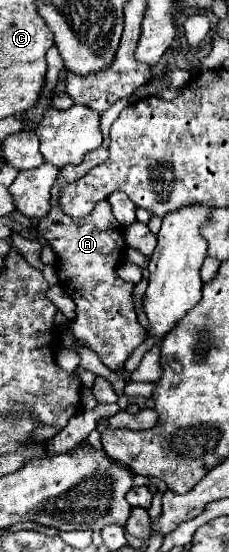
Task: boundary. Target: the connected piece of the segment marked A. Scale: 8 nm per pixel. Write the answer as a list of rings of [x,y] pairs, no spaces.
[[[98,147],[90,151],[80,165],[68,165],[60,171],[60,177],[52,187],[50,211],[38,223],[38,235],[44,237],[50,243],[52,251],[56,253],[58,259],[54,263],[54,271],[58,283],[66,291],[66,295],[72,297],[76,303],[76,317],[70,321],[68,327],[70,335],[80,345],[90,347],[110,371],[118,371],[124,367],[130,353],[146,339],[146,329],[138,323],[136,317],[134,283],[120,279],[116,273],[118,263],[122,263],[126,255],[124,227],[112,215],[108,201],[96,203],[92,213],[88,213],[88,217],[82,219],[64,217],[58,205],[60,189],[84,177],[84,173],[88,173],[92,167],[104,163],[106,157],[108,157],[108,149]]]

